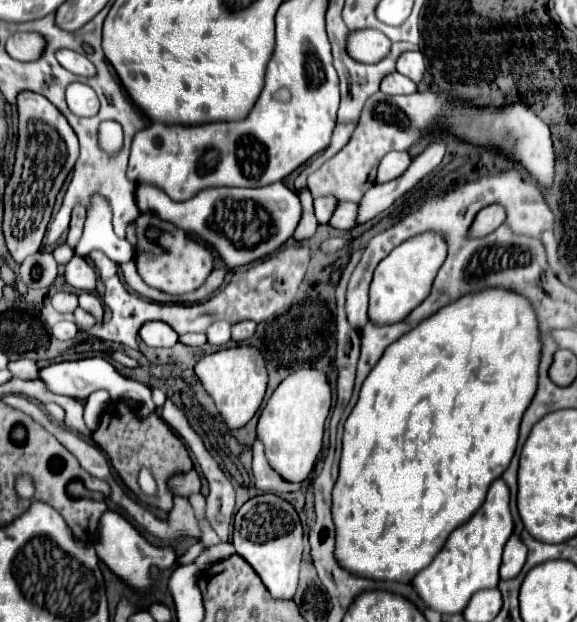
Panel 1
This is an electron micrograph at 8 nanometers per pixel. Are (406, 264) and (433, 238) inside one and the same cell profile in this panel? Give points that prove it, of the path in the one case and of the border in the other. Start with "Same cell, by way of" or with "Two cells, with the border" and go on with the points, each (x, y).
Same cell, by way of (415, 248)

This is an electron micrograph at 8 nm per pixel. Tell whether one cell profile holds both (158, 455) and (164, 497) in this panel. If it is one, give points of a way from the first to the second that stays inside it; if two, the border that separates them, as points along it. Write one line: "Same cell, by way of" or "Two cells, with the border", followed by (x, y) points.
Same cell, by way of (160, 476)

